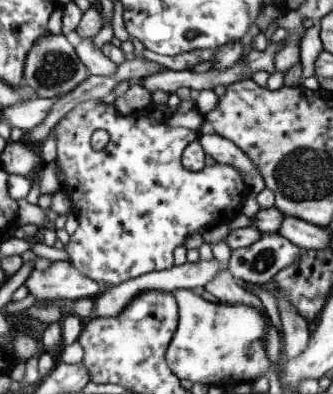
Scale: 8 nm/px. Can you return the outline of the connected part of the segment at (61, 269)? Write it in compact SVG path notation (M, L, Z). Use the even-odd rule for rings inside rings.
M23 251L23 262L36 260L28 278L22 284L37 301L70 302L79 298L96 297L104 289L99 282L84 278L70 262L50 261Z

